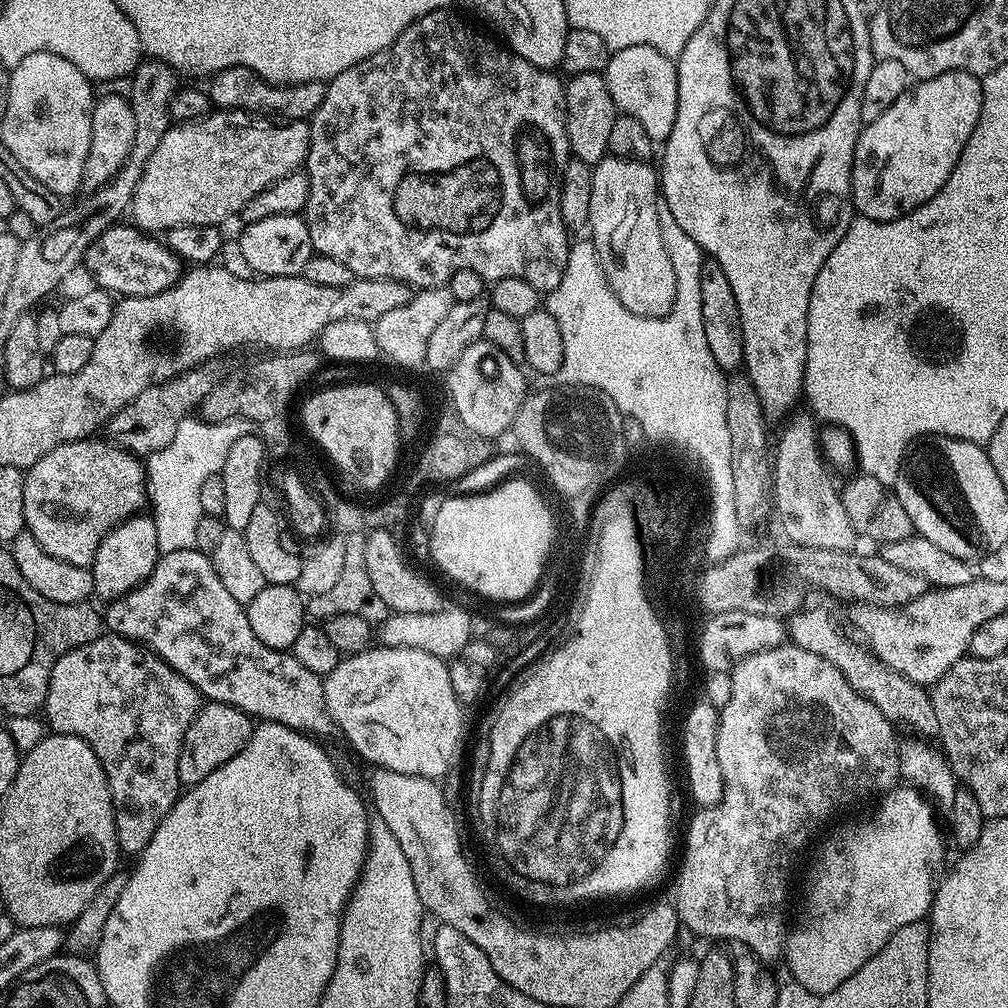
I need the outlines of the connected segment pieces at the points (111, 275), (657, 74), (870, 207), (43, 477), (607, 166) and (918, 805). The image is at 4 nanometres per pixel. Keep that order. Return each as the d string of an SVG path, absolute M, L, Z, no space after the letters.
M117 222L107 228L86 250L82 264L92 275L97 289L115 294L117 297L125 296L153 296L162 294L172 284L176 283L182 275L182 261L159 239L145 234L135 226Z
M626 46L626 50L609 55L602 75L610 90L610 98L616 104L617 113L638 121L646 129L646 134L650 134L652 141L667 140L670 130L674 130L678 106L678 78L673 57L650 46Z
M947 72L938 74L929 80L913 83L908 91L882 114L882 118L874 118L874 122L863 125L860 137L854 146L852 159L852 206L859 215L871 220L893 220L913 212L918 206L925 204L950 178L954 166L958 166L958 158L962 158L962 150L966 150L966 142L970 142L970 134L974 134L974 126L978 126L978 118L982 114L984 86L981 77L969 72Z
M100 438L71 440L69 444L59 444L50 454L38 458L32 468L27 469L24 478L24 526L34 534L34 542L46 550L46 554L54 554L54 558L62 558L74 566L89 567L98 550L98 546L110 529L116 527L129 516L137 515L140 508L149 499L146 483L146 468L141 457L133 456L122 448Z
M609 154L593 167L588 219L592 245L618 302L630 314L646 318L669 316L676 301L676 275L662 242L657 199L658 172L651 163Z
M897 786L881 800L884 801L881 802L880 809L869 820L860 820L849 828L840 828L833 836L825 838L824 845L816 856L816 873L808 880L808 921L793 932L791 929L786 936L783 959L788 960L788 968L792 971L791 979L819 996L830 990L838 990L838 986L842 986L842 982L846 982L850 974L858 974L858 970L862 970L862 966L866 966L866 962L870 962L870 958L874 958L874 954L878 954L878 950L882 950L882 946L886 946L886 942L890 942L892 935L902 930L902 926L924 920L932 910L932 900L936 897L938 877L941 875L940 863L944 860L944 844L940 841L942 828L941 825L940 828L936 825L937 809L919 788L911 786Z

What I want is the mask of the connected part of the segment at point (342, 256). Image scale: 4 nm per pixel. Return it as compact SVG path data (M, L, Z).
M452 10L431 12L425 16L418 17L413 24L406 26L406 30L402 30L402 34L398 34L398 38L386 50L382 50L378 54L358 62L358 66L350 66L350 70L342 70L342 74L338 74L333 80L327 81L325 88L328 89L324 92L324 101L317 106L316 113L310 116L308 126L310 130L310 146L308 147L306 171L310 178L310 196L306 198L306 206L302 215L306 222L306 230L310 230L310 242L315 255L334 258L335 261L342 262L342 266L346 266L352 271L353 277L362 280L400 280L403 284L409 285L416 290L445 287L451 276L458 270L474 270L474 274L478 274L485 282L495 282L502 278L522 278L526 282L530 282L530 286L534 286L541 294L552 292L554 286L558 286L558 282L562 282L562 274L566 270L570 247L570 239L568 240L570 232L569 229L564 227L562 210L560 209L560 174L563 172L564 167L568 165L570 159L568 127L564 117L565 81L563 79L559 80L555 71L534 66L530 62L526 62L526 58L522 58L516 52L513 52L511 48L503 43L500 44L495 44L490 37L483 36L480 32L475 32L470 25L463 24L452 13Z

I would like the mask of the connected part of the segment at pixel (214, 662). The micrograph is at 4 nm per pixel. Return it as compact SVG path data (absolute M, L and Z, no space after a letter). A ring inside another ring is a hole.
M195 548L174 550L173 553L161 555L154 570L145 578L137 588L125 593L107 605L103 609L102 620L107 631L112 634L125 636L128 640L135 640L137 644L154 650L156 655L164 658L169 654L168 644L160 637L160 628L172 624L176 631L176 645L172 652L176 657L171 657L170 663L175 672L180 672L192 685L202 690L205 697L221 704L235 704L241 708L246 715L260 722L269 724L281 724L287 728L293 728L295 732L311 734L316 738L328 736L337 731L336 723L326 706L326 694L324 693L324 682L321 677L316 676L298 658L294 658L291 651L262 646L258 638L254 638L254 630L250 630L250 622L245 605L234 602L234 597L222 586L222 578L214 570L211 559L197 552ZM220 624L228 624L232 631L232 641L228 648L220 652ZM244 676L244 696L236 698L236 687Z

